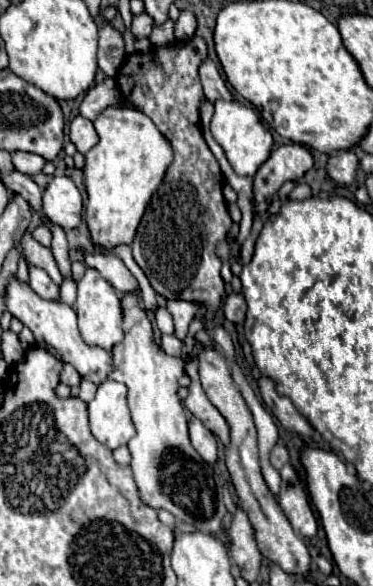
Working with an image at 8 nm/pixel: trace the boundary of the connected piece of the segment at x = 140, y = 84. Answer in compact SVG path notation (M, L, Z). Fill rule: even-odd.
M193 35L187 41L175 41L165 47L151 47L147 53L129 55L115 77L119 95L121 95L121 101L115 107L135 107L143 111L157 125L157 129L169 139L173 147L173 161L157 193L151 197L153 219L145 219L143 229L137 229L137 235L131 247L133 259L143 269L151 287L159 295L167 299L197 301L205 305L209 313L215 313L221 297L225 295L225 283L221 279L223 261L217 255L217 243L227 241L227 231L233 225L233 221L229 217L227 203L221 193L223 175L221 175L219 163L209 151L199 127L199 109L201 109L201 103L205 101L201 81L199 81L199 67L205 59L207 59L207 45L199 35Z

